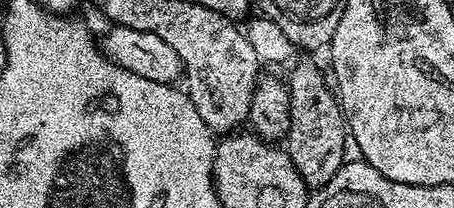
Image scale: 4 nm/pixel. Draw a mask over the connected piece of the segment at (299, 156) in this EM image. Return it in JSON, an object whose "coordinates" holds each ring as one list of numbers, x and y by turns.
{"coordinates":[[296,63,292,64,293,72,287,75,291,129,283,140,283,147,289,152,295,169,299,169,299,177,303,177,306,187,316,189,327,185,347,161,347,124,326,72,324,75,313,63]]}

